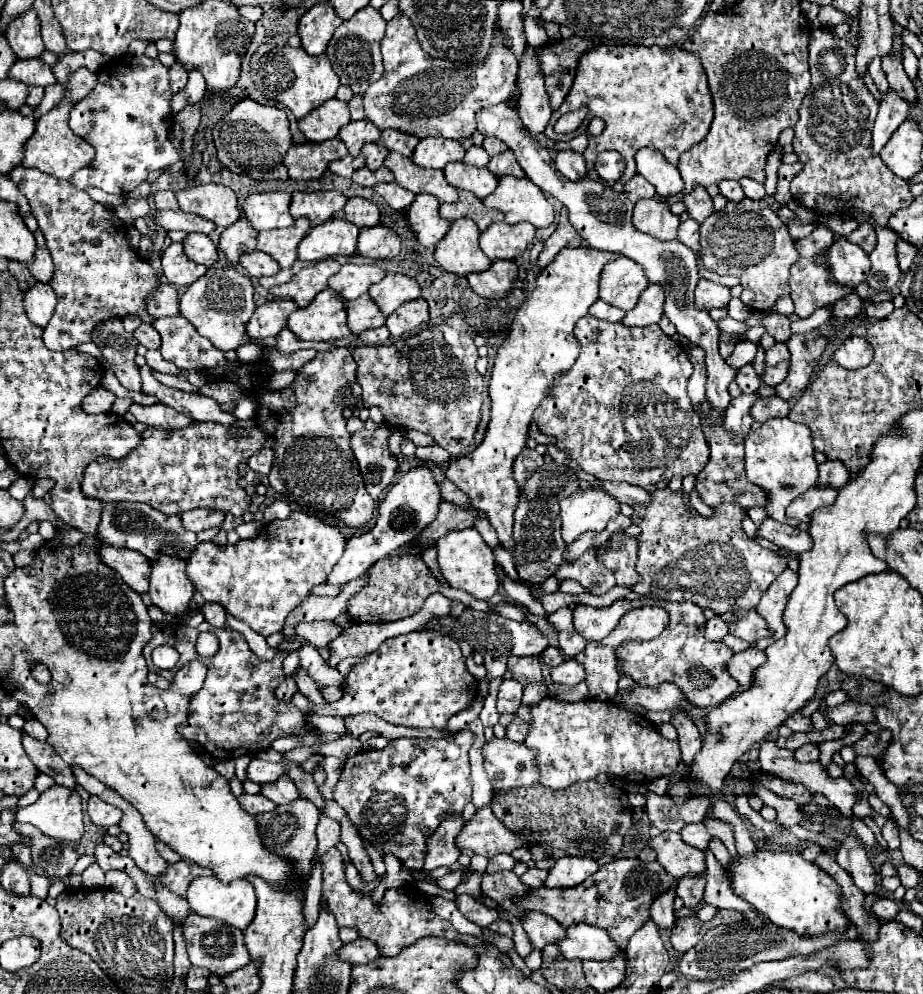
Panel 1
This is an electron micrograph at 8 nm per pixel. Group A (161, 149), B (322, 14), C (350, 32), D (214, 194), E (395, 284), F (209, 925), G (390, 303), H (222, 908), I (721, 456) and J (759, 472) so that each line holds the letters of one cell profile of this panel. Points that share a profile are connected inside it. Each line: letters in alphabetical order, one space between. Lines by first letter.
A
B
C
D
E G
F
H
I
J

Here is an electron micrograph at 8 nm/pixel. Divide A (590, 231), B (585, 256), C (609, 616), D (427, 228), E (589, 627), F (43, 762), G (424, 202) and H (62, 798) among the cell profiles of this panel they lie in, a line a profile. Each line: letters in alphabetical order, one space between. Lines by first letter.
A
B
C E
D G
F
H

